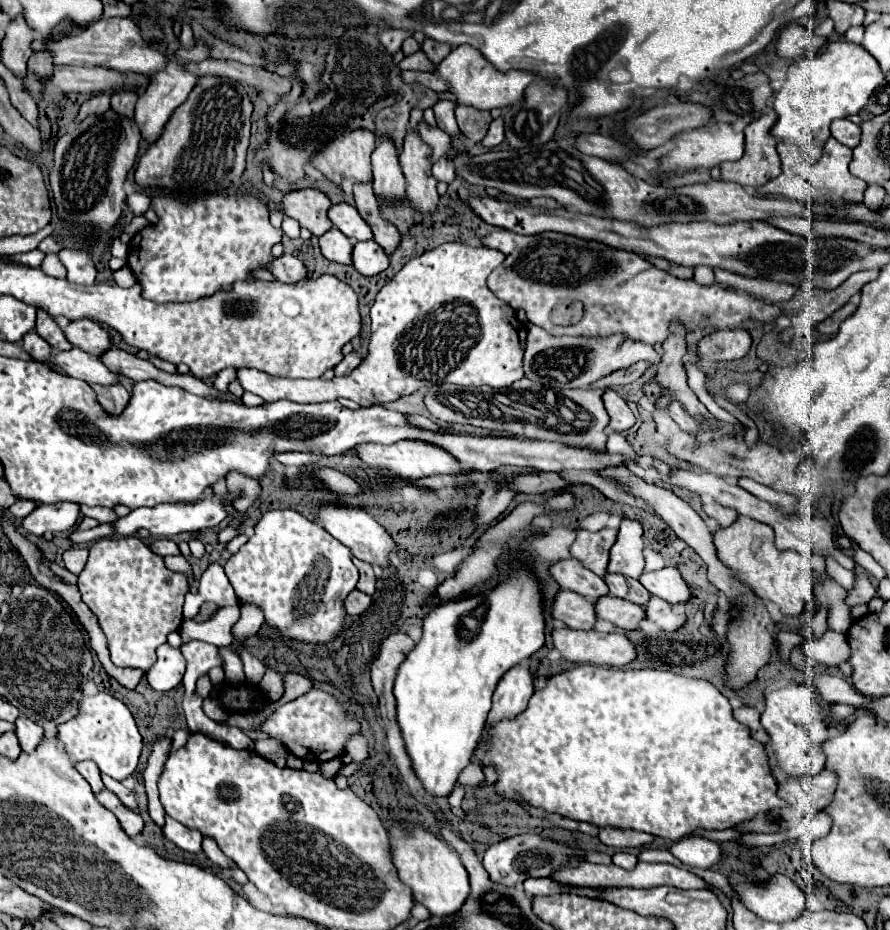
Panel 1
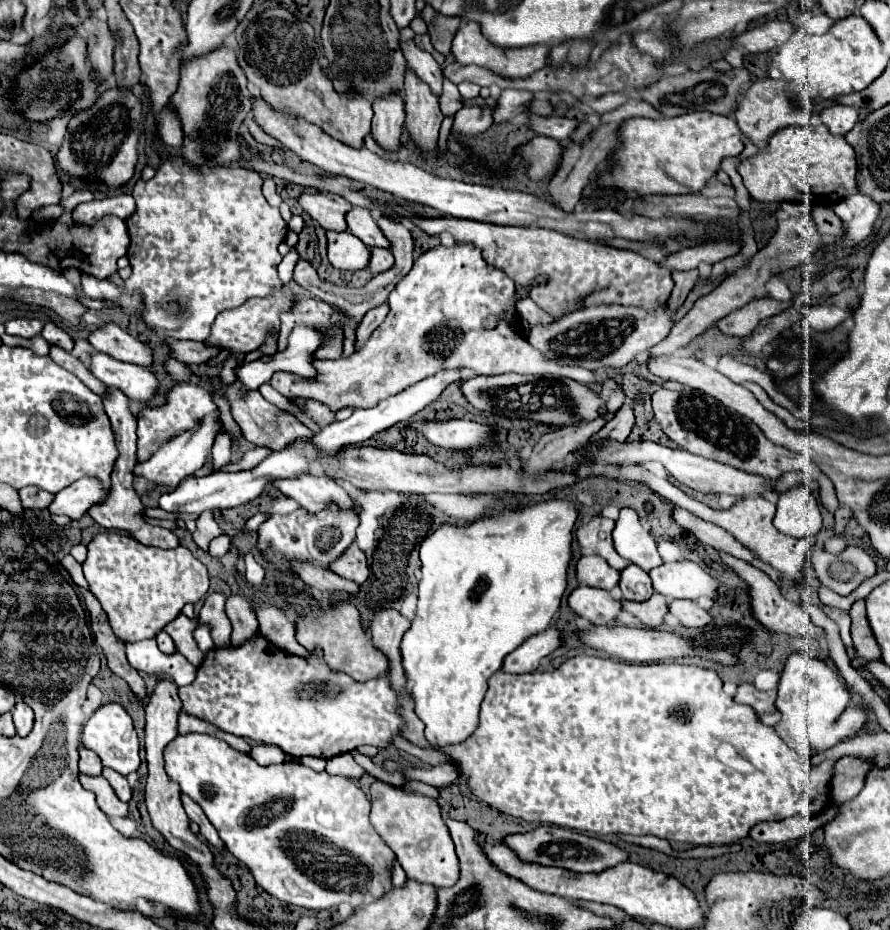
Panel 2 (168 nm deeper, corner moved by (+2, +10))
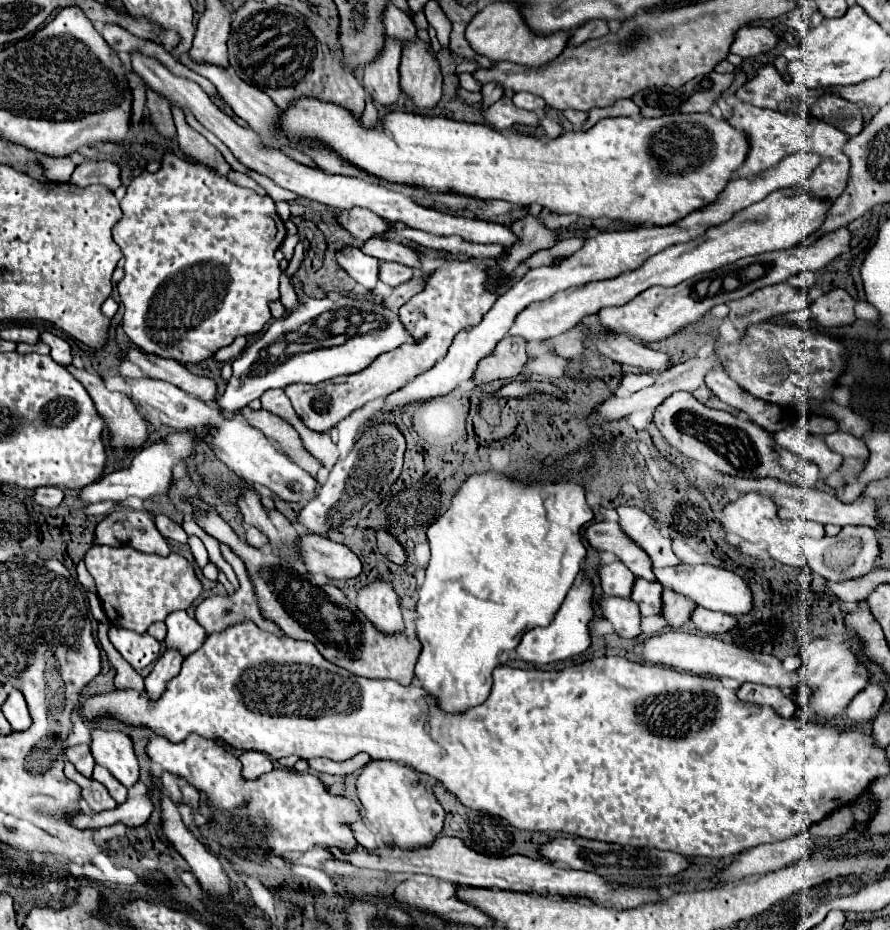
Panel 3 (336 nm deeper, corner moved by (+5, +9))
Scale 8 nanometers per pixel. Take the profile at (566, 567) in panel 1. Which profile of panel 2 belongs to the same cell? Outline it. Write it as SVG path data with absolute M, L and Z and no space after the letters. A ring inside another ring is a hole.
M582 555L576 563L576 579L580 585L598 587L604 591L610 591L618 585L620 575L616 569L608 567L606 561L598 555Z

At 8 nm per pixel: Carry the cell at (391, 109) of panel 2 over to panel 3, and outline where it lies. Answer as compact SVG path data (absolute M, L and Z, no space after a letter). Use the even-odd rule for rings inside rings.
M387 38L383 54L379 54L375 62L367 62L367 66L363 68L365 70L363 86L367 94L375 102L381 102L383 106L393 104L401 94L399 86L401 50L403 48L399 46L399 42L395 42L395 38Z

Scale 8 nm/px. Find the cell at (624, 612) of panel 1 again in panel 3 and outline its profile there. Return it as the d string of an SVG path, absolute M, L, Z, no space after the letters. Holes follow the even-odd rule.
M673 590L663 592L663 618L669 626L679 628L691 620L691 610L695 610L695 602L683 594L675 594Z

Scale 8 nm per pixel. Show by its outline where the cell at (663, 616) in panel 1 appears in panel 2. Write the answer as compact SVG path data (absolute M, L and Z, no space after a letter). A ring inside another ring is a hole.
M670 601L670 613L676 615L686 627L704 627L712 621L708 611L700 609L692 601Z

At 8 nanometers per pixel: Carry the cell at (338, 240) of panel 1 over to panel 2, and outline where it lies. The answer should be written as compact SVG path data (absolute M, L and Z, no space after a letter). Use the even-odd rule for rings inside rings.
M326 231L328 237L328 259L336 269L364 269L370 259L370 249L358 241L350 231Z

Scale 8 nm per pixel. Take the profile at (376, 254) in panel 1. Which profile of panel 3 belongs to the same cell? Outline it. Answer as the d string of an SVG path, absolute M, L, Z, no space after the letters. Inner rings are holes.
M383 262L381 264L379 280L389 284L389 286L399 286L411 278L413 278L413 270L403 266L403 264L395 264L395 262Z

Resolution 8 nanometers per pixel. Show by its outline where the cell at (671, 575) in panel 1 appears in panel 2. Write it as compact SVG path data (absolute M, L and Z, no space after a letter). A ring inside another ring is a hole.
M692 561L662 563L648 575L654 589L670 599L698 599L702 595L712 599L718 589L718 581Z

